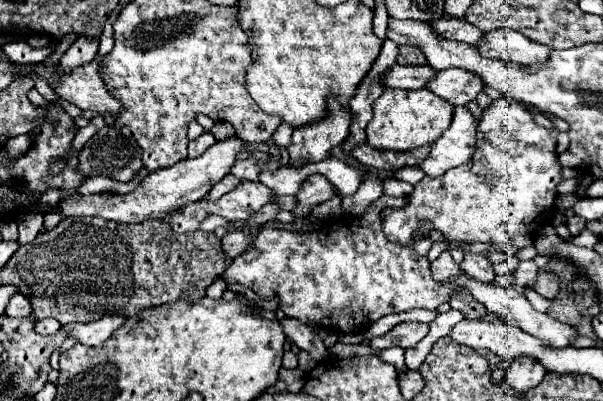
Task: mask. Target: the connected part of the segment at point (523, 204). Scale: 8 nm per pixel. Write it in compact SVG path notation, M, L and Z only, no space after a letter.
M506 96L494 100L490 108L484 110L482 120L478 124L476 134L476 150L472 156L472 162L462 164L458 168L450 168L444 172L442 178L422 178L414 192L408 196L408 206L402 210L384 208L382 210L382 232L384 236L394 244L408 244L414 236L420 222L416 220L430 220L434 224L434 230L440 230L452 244L458 240L466 242L488 242L492 246L506 246L516 244L518 248L524 248L532 244L532 238L536 234L536 228L542 226L544 218L554 208L556 200L556 186L562 182L562 168L558 162L556 152L556 140L550 136L550 130L538 126L534 122L534 114L520 102L508 100Z

